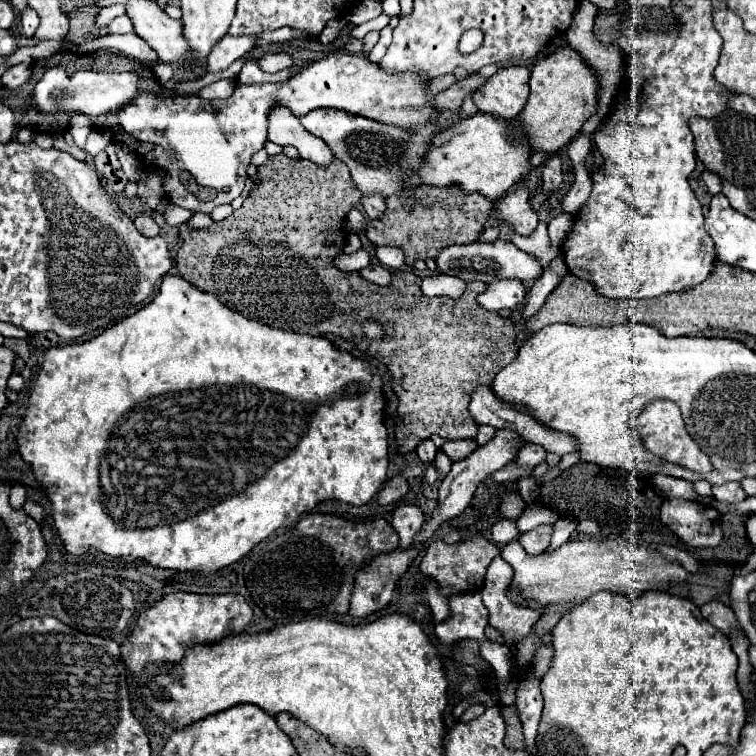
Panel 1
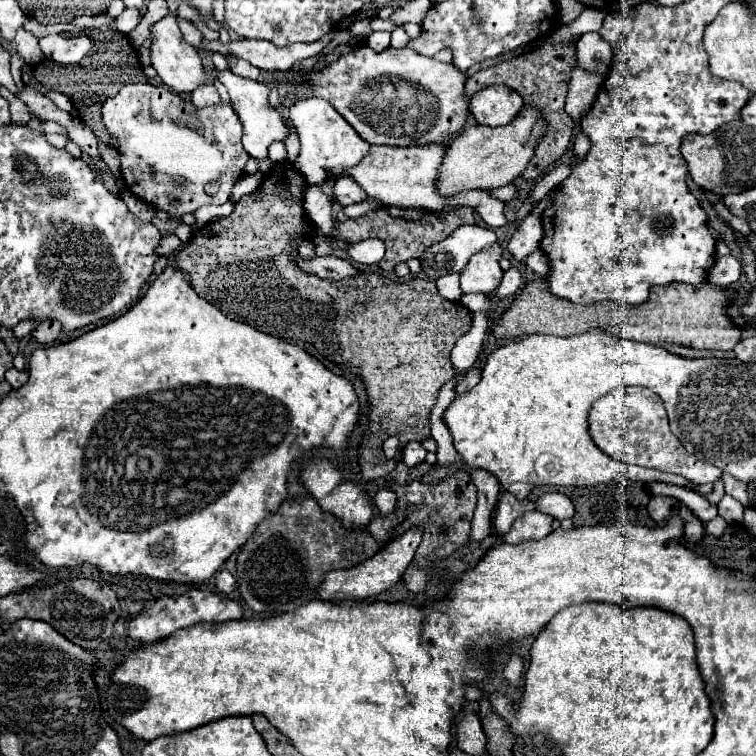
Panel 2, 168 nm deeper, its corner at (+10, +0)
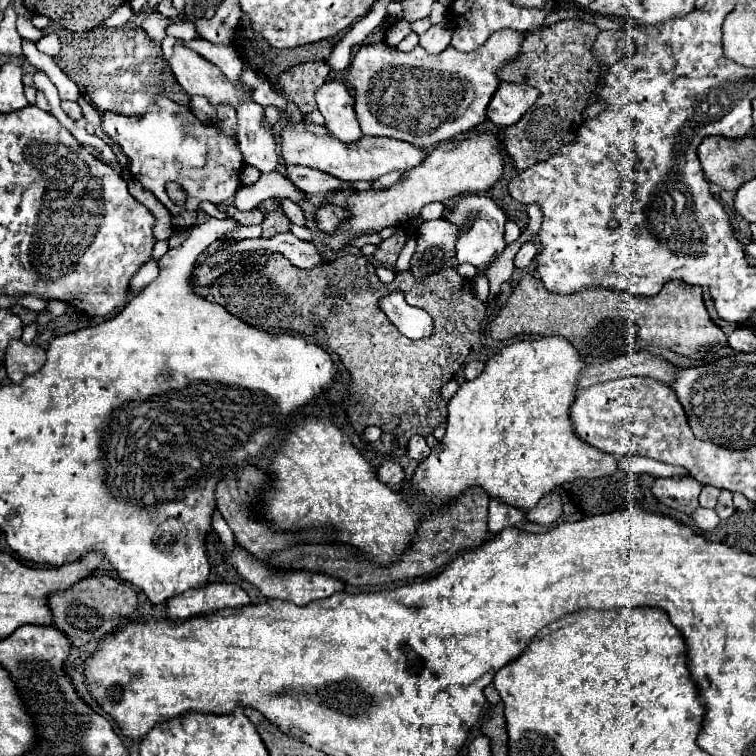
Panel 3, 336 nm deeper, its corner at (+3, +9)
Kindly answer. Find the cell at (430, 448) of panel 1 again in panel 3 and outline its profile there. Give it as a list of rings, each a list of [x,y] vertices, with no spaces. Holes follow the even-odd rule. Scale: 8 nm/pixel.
[[[413,436],[413,438],[409,440],[409,450],[407,450],[407,456],[409,456],[409,458],[421,462],[421,460],[425,460],[425,458],[429,456],[429,452],[431,452],[431,450],[429,450],[429,446],[427,446],[427,442],[425,442],[423,436]]]

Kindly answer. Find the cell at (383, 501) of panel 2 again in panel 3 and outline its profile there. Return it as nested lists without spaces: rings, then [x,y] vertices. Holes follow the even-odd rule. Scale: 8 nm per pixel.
[[[387,460],[387,462],[383,462],[383,464],[379,466],[377,476],[379,476],[381,482],[389,484],[391,488],[401,488],[403,482],[405,482],[403,468],[401,468],[397,462],[391,462],[391,460]]]

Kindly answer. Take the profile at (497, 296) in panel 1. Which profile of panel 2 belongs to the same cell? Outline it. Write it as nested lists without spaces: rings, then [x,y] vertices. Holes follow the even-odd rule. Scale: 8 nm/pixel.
[[[494,245],[492,249],[482,251],[470,259],[466,269],[460,273],[460,287],[464,295],[468,293],[492,295],[498,289],[504,277],[504,271],[498,265],[500,251],[502,247]]]

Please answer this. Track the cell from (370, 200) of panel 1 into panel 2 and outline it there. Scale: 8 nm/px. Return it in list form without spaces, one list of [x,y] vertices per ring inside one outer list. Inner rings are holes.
[[[348,175],[336,179],[334,195],[336,195],[336,201],[342,203],[344,207],[362,203],[362,201],[366,201],[366,197],[368,197],[368,195],[360,189],[360,185],[356,185],[356,181],[352,181],[352,177],[348,177]]]

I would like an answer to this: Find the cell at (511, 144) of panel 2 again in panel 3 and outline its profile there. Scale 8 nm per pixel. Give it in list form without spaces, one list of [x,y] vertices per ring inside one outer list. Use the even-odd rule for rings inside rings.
[[[479,134],[479,138],[451,140],[435,146],[435,150],[425,158],[423,164],[403,172],[399,182],[387,190],[363,190],[353,192],[347,200],[349,220],[339,224],[339,228],[322,239],[332,251],[343,250],[349,242],[363,234],[375,234],[383,228],[397,226],[419,216],[421,208],[429,202],[445,202],[463,192],[483,192],[493,186],[503,174],[503,144],[493,134]]]

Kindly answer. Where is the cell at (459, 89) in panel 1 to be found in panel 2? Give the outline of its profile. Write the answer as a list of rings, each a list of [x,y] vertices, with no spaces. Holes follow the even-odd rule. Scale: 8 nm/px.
[[[560,43],[560,45],[544,45],[540,51],[526,55],[526,57],[518,57],[512,61],[504,61],[500,65],[494,65],[490,69],[482,69],[478,73],[474,73],[472,77],[466,79],[464,85],[464,97],[472,97],[476,91],[488,87],[488,85],[506,85],[516,89],[522,97],[524,103],[534,103],[542,109],[542,115],[548,123],[548,131],[546,135],[540,139],[538,147],[536,147],[536,155],[532,157],[532,161],[528,163],[528,167],[524,169],[522,177],[524,179],[538,179],[540,175],[544,175],[550,165],[554,165],[564,151],[570,145],[570,137],[572,137],[572,129],[574,129],[574,121],[566,115],[566,85],[568,85],[568,75],[570,69],[574,65],[574,55],[576,55],[576,45],[574,43]],[[526,59],[534,61],[534,63],[526,63]]]

